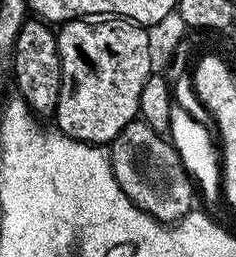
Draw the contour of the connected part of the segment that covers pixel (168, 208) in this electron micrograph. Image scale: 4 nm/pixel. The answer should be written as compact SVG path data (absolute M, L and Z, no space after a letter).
M141 121L130 123L109 144L108 154L118 187L144 213L160 223L173 225L195 206L196 184L186 171L184 161L163 132Z

